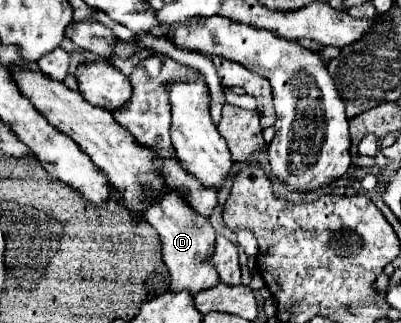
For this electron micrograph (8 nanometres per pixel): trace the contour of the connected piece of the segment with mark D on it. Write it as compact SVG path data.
M160 192L150 200L146 210L142 212L142 218L152 224L162 240L162 254L164 262L170 270L172 282L170 290L190 290L192 294L212 288L220 282L218 270L212 264L212 254L214 254L214 228L208 218L198 214L188 202L182 200L180 194L172 192Z

